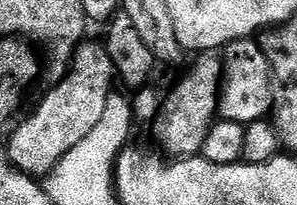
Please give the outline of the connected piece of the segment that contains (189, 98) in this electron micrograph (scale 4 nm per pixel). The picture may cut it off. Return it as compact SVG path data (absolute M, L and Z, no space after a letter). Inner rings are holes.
M203 52L191 66L191 71L175 86L175 91L163 102L159 115L155 118L155 138L159 141L158 149L172 159L196 157L205 144L205 136L209 136L211 126L219 113L219 87L223 84L223 60L218 53Z

